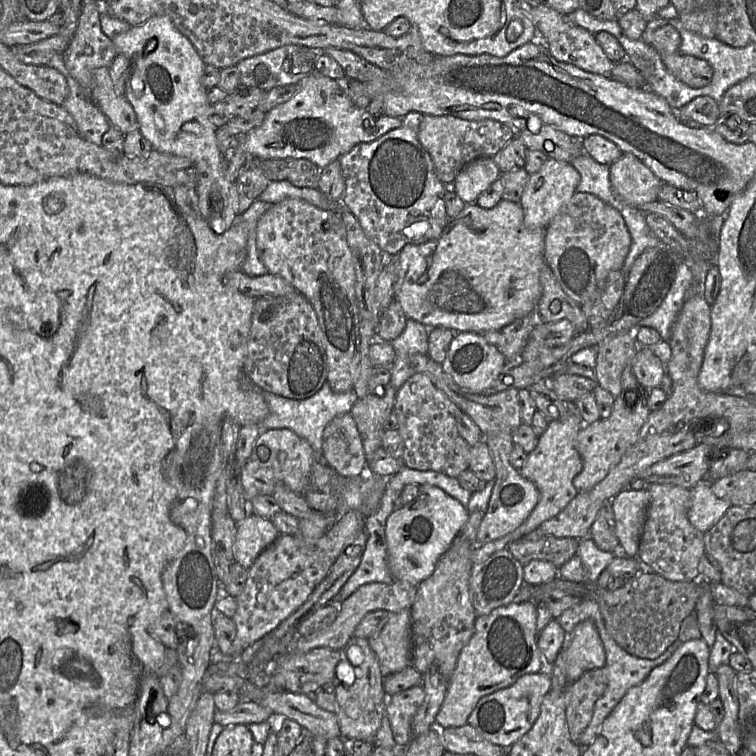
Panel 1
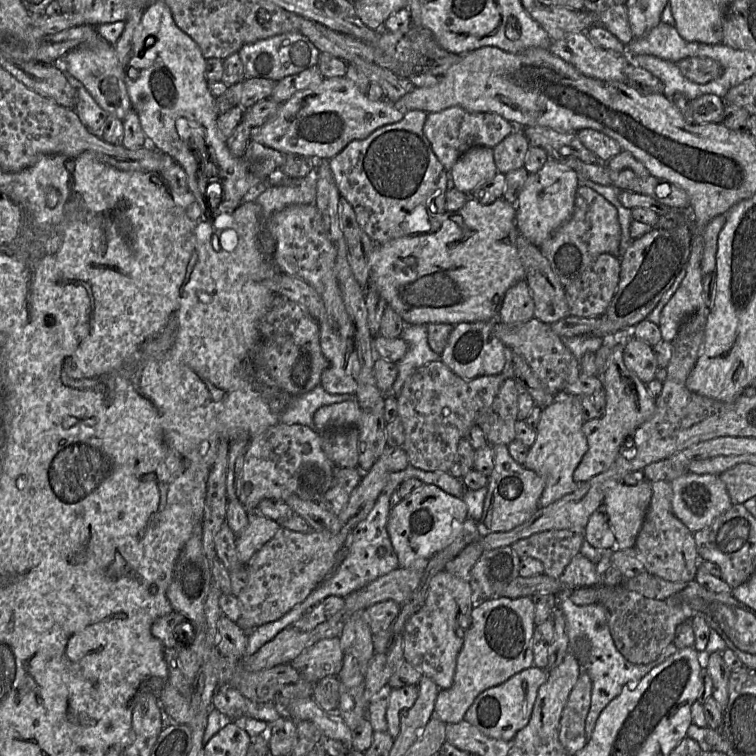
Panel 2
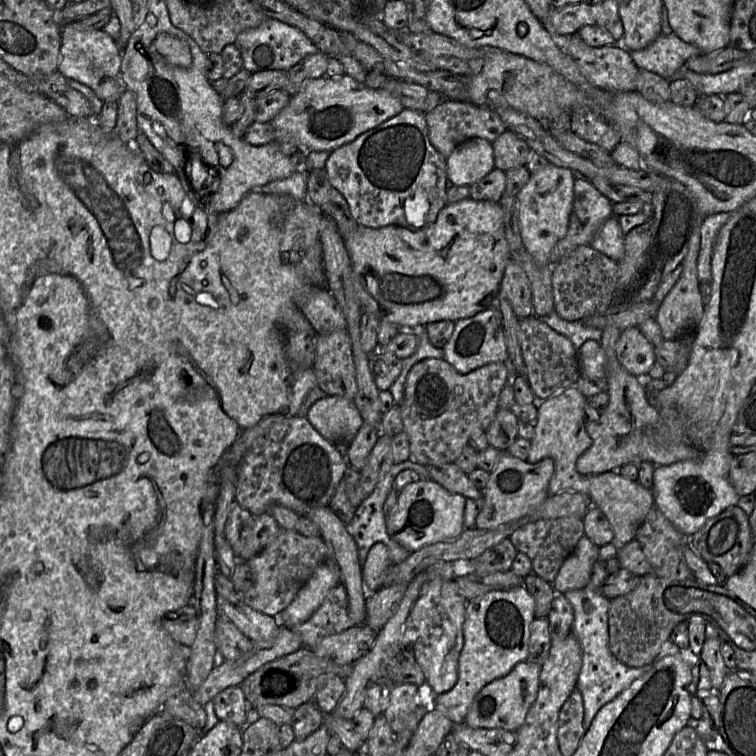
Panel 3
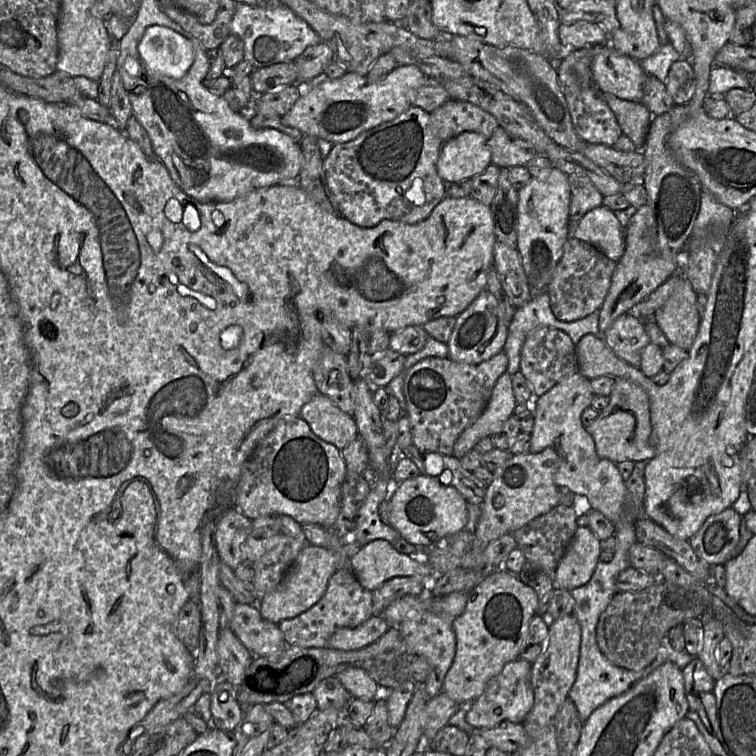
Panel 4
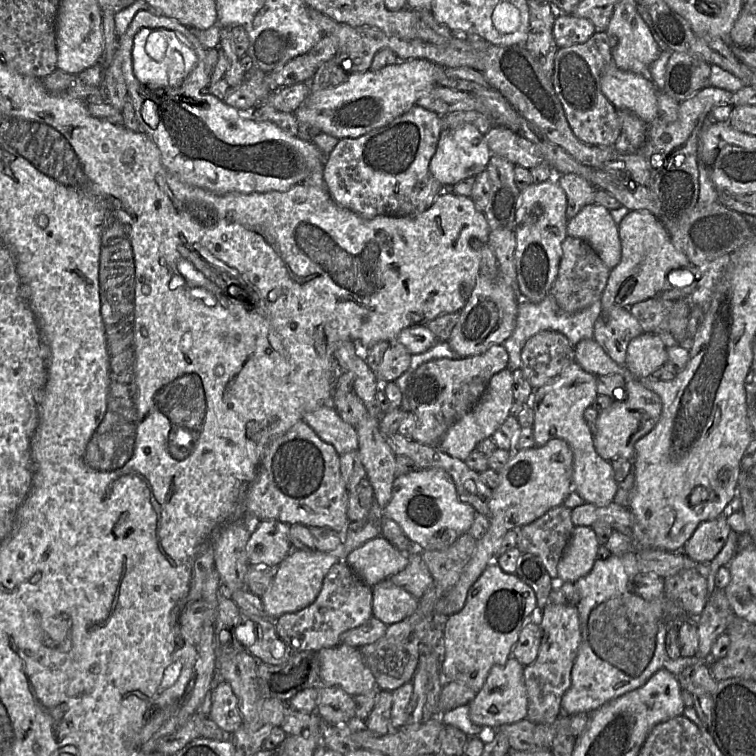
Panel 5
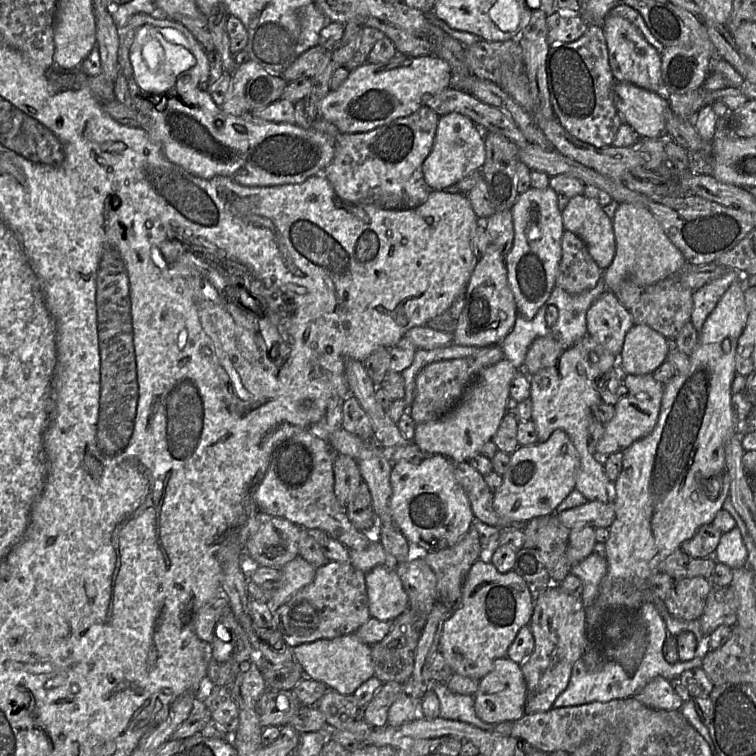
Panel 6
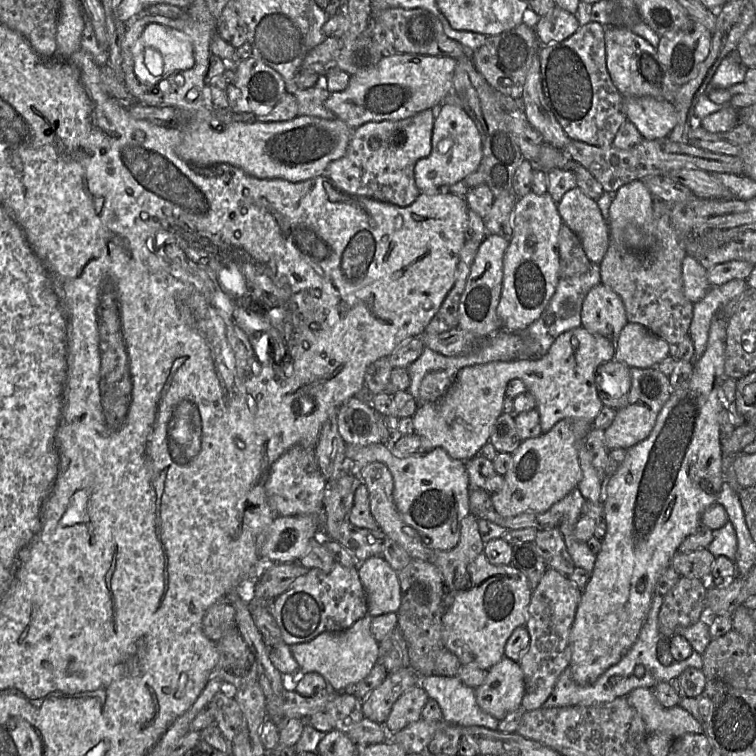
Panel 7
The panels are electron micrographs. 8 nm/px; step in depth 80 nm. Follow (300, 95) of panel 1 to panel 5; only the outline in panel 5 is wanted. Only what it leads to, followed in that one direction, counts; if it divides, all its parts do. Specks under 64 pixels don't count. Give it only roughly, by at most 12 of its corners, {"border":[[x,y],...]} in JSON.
{"border":[[399,60],[310,91],[294,114],[358,138],[414,107],[440,67]]}

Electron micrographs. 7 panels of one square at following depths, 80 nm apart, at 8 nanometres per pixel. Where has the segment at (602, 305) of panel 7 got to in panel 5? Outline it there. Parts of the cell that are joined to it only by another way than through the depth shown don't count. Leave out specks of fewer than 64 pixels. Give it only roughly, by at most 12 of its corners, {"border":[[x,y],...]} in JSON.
{"border":[[628,308],[596,320],[593,339],[624,365],[629,342],[643,332]]}

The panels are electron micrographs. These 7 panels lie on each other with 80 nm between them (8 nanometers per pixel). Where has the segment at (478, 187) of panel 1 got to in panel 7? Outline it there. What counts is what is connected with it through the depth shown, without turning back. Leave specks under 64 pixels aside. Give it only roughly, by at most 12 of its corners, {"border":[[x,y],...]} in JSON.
{"border":[[462,105],[436,109],[431,153],[415,164],[421,193],[475,171],[482,139]]}

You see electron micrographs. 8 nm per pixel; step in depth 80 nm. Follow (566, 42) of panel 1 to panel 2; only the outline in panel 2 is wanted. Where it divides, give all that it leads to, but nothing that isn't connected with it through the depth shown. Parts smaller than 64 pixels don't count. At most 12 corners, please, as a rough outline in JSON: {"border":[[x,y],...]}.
{"border":[[587,32],[549,49],[587,77],[624,82],[627,54]]}

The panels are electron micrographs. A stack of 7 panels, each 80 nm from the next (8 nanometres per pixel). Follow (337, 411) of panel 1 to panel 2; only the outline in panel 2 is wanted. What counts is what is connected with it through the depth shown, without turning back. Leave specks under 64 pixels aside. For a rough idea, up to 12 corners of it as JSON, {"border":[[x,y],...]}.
{"border":[[318,385],[295,396],[280,423],[316,429],[320,407],[355,394],[330,394]]}

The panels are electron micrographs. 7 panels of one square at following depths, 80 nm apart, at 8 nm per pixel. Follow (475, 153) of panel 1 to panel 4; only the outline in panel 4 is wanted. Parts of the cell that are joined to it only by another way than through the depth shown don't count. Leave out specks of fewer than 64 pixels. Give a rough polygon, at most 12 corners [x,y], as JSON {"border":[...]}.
{"border":[[450,99],[430,113],[445,143],[499,124],[478,106]]}

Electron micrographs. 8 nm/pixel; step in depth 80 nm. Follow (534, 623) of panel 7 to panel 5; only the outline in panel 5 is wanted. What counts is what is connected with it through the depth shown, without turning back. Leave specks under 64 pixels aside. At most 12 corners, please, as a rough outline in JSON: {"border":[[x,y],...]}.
{"border":[[577,606],[534,609],[537,658],[524,666],[527,719],[550,724],[581,643]]}

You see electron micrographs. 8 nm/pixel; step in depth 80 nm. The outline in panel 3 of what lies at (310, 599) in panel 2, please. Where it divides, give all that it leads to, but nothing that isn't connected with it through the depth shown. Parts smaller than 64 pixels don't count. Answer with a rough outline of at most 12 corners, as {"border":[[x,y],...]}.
{"border":[[410,460],[394,463],[347,525],[360,564],[382,542],[393,565],[411,554],[388,533],[384,503],[405,469],[430,479]]}

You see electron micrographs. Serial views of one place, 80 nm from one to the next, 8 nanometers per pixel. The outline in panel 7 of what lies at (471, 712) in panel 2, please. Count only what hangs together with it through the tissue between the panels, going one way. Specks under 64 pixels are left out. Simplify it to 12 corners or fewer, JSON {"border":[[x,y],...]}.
{"border":[[504,656],[475,691],[499,721],[522,708],[520,663]]}

